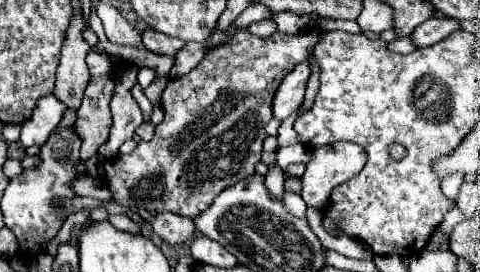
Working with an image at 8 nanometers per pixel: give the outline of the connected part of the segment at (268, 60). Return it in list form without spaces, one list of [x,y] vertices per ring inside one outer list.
[[[313,27],[305,35],[283,35],[275,31],[271,37],[261,39],[241,29],[229,43],[209,51],[189,75],[169,79],[161,97],[165,117],[157,125],[153,139],[141,141],[131,155],[119,153],[117,161],[111,159],[105,163],[105,181],[115,201],[121,205],[139,205],[147,211],[157,207],[157,211],[171,211],[193,219],[207,211],[221,191],[241,179],[253,177],[255,165],[261,161],[263,139],[267,137],[265,125],[273,119],[275,91],[295,65],[311,57],[313,49],[323,39],[321,31],[321,27]]]

